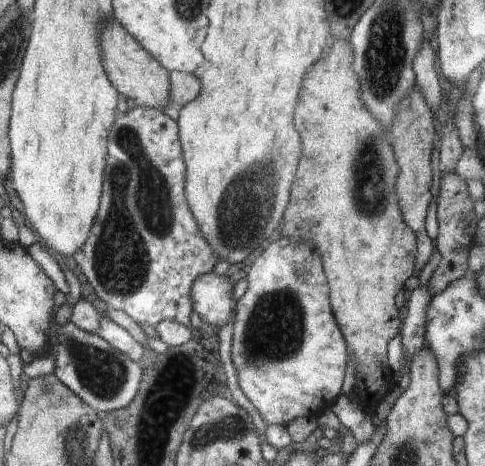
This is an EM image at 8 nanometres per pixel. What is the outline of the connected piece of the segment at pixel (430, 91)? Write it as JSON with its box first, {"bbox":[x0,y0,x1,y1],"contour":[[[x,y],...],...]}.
{"bbox":[413,41,443,112],"contour":[[[428,41],[421,42],[421,49],[413,60],[413,71],[427,103],[430,103],[430,106],[433,106],[437,112],[443,97],[442,86],[436,71],[436,54]]]}

